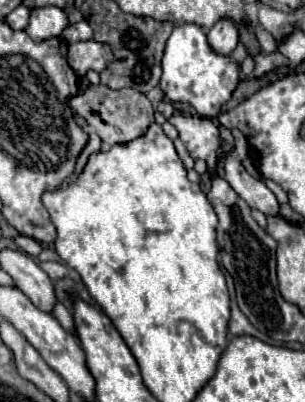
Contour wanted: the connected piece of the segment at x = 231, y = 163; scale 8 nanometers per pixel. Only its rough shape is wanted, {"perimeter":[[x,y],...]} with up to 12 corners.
{"perimeter":[[236,133],[236,145],[224,161],[226,181],[252,209],[278,215],[274,193],[246,173],[242,157],[248,141]]}

